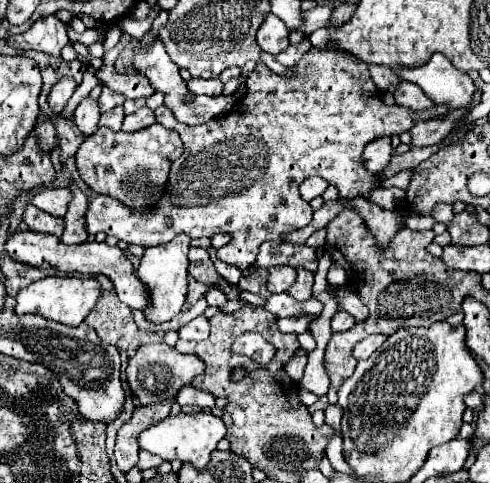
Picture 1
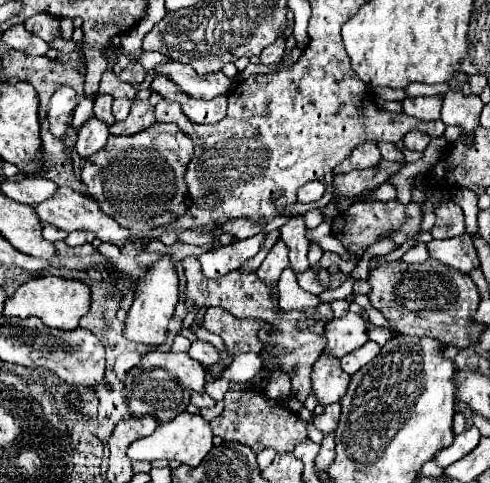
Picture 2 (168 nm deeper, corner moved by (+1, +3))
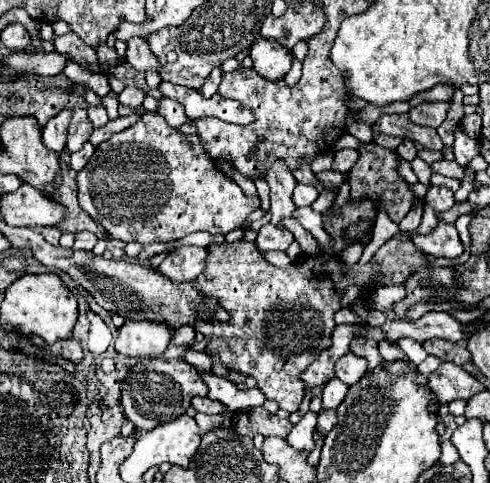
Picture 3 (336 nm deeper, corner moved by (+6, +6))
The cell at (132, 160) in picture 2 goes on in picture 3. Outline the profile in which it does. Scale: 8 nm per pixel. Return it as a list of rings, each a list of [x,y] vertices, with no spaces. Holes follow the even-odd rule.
[[[145,112],[137,124],[99,144],[91,160],[77,174],[77,186],[81,208],[103,226],[111,238],[139,242],[143,246],[153,242],[173,242],[197,230],[225,234],[239,228],[245,218],[259,208],[259,198],[247,198],[231,178],[221,170],[215,170],[215,164],[207,158],[197,134],[187,136],[167,126],[157,112]]]

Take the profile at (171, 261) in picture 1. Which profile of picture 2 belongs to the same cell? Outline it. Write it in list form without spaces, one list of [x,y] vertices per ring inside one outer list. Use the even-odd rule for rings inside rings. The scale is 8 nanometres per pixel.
[[[162,255],[160,261],[152,269],[148,269],[146,275],[138,281],[138,295],[134,297],[134,303],[128,311],[124,337],[132,343],[144,343],[144,345],[166,343],[168,323],[172,319],[176,303],[178,303],[178,275],[170,261],[170,255]]]

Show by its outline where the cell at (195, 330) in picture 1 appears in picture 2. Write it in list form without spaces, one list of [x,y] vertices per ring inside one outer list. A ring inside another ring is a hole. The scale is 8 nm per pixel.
[[[194,341],[192,347],[190,347],[190,351],[188,351],[188,355],[192,359],[196,359],[200,365],[204,365],[206,369],[214,367],[220,361],[216,349],[210,343],[204,343],[204,341]]]

